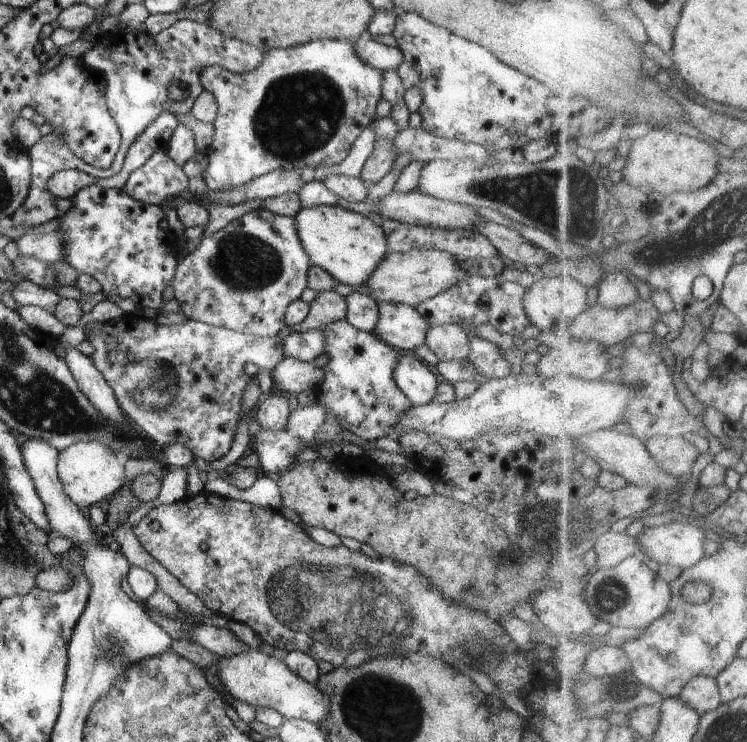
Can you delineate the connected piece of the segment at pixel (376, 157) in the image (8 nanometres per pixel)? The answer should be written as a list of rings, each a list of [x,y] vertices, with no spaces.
[[[378,138],[374,142],[372,153],[364,163],[360,178],[367,186],[380,182],[392,170],[396,158],[396,150],[394,150],[392,140]]]

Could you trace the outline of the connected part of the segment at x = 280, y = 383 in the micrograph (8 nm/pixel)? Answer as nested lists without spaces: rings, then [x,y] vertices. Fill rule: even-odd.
[[[285,357],[271,371],[272,385],[282,394],[296,396],[302,390],[317,388],[324,382],[324,370],[309,362]]]

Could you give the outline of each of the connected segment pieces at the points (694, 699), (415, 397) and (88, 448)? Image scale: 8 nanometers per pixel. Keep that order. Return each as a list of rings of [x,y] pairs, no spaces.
[[[698,676],[698,678],[690,680],[680,698],[684,702],[688,702],[692,708],[696,708],[702,715],[712,712],[724,704],[718,679],[709,676]]]
[[[399,356],[398,366],[394,368],[394,382],[412,402],[412,405],[423,405],[434,398],[440,376],[426,366],[416,356]]]
[[[96,440],[76,442],[64,450],[59,450],[57,472],[66,496],[78,508],[85,511],[92,504],[104,505],[126,482],[124,462],[112,448],[108,448]]]

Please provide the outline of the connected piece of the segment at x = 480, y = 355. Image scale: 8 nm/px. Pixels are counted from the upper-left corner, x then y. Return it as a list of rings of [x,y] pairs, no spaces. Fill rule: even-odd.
[[[456,324],[470,340],[470,356],[468,362],[476,366],[476,370],[490,379],[506,378],[512,375],[511,364],[504,358],[504,350],[494,343],[481,338],[474,324]]]

